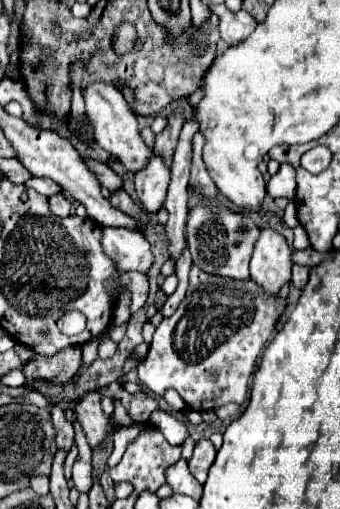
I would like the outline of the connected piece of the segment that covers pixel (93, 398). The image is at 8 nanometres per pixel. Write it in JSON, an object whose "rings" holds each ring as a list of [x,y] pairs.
{"rings":[[[90,390],[74,404],[76,420],[82,424],[82,430],[88,438],[88,444],[92,448],[98,446],[108,436],[108,422],[110,418],[100,408],[100,394],[98,390]]]}

